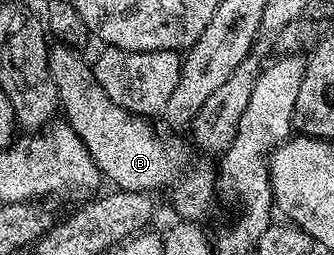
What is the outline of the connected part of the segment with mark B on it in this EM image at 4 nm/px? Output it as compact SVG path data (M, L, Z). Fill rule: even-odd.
M56 41L48 49L48 68L50 77L54 77L54 85L58 89L60 98L60 111L63 118L78 133L78 137L86 145L90 157L98 165L101 176L108 179L122 191L142 191L157 193L164 191L167 187L172 187L172 203L176 206L176 211L181 220L200 221L203 215L212 207L212 198L218 195L218 175L208 163L191 163L188 160L188 151L176 139L164 140L154 128L149 120L142 115L135 115L110 101L106 97L106 89L98 85L96 72L93 64L88 63L80 56L81 52L75 47L67 47L65 43Z

